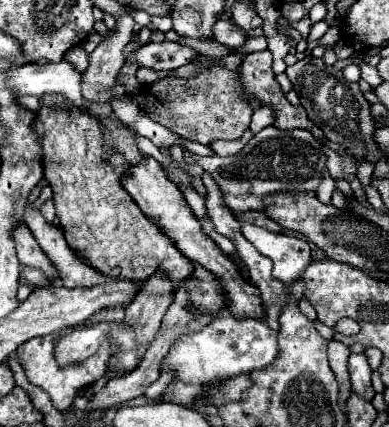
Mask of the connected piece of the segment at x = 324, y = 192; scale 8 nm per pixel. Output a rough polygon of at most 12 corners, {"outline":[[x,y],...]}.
{"outline":[[325,174],[318,187],[317,198],[331,203],[335,181]]}

